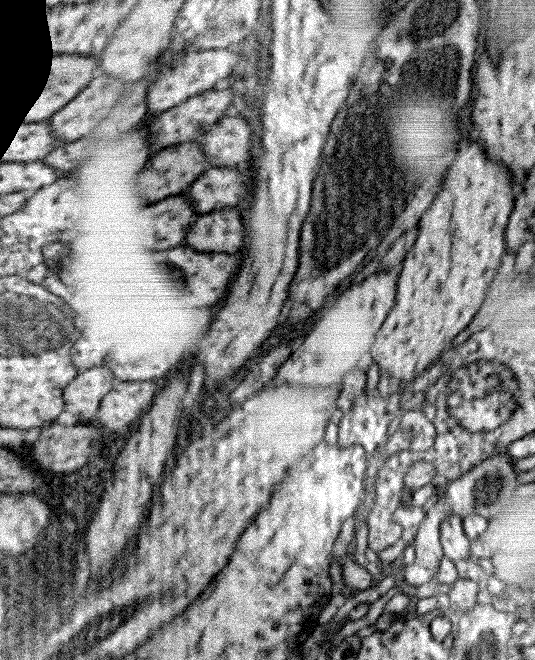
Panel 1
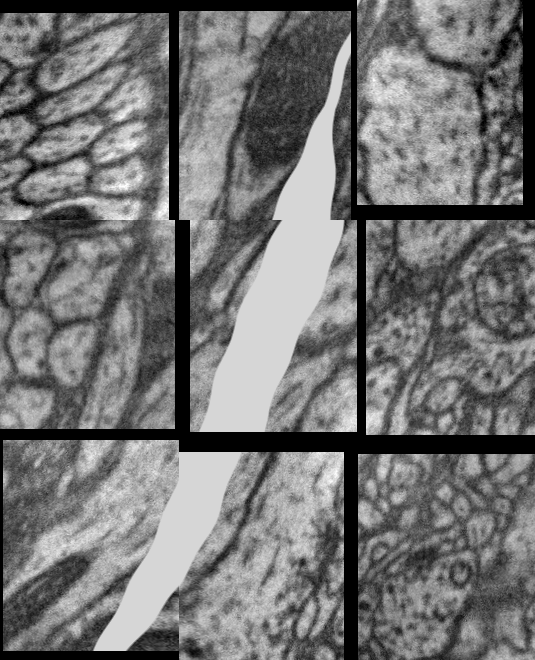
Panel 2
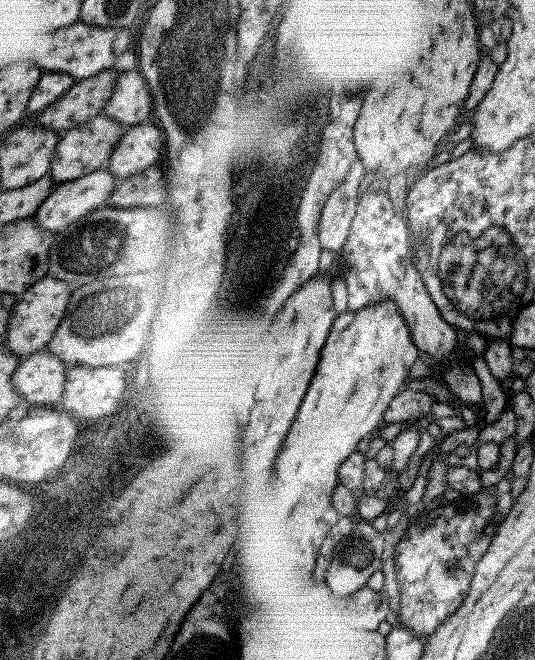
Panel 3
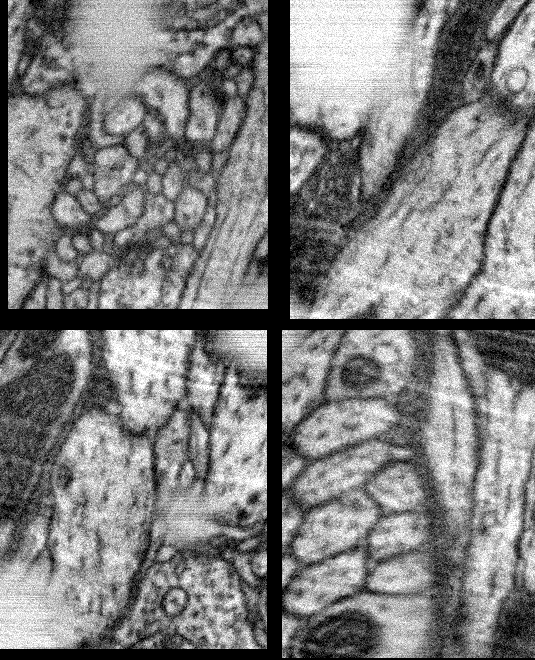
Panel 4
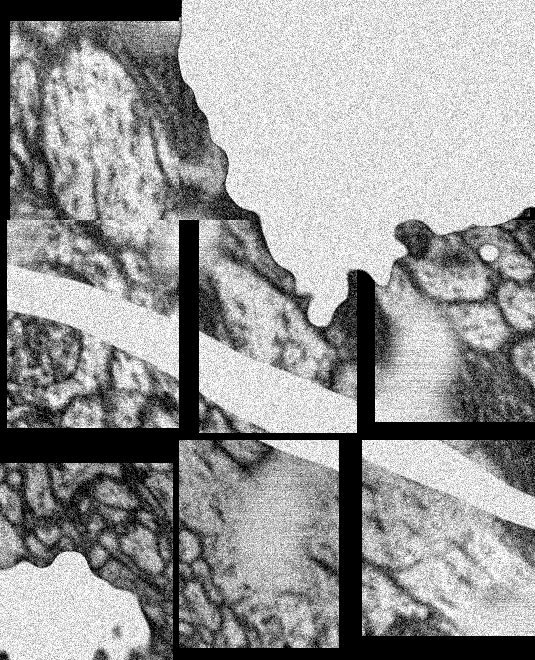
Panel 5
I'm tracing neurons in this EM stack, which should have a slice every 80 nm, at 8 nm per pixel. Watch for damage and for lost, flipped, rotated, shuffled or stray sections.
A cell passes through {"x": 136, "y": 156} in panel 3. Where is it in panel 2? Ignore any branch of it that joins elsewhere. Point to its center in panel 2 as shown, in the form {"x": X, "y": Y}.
{"x": 122, "y": 140}

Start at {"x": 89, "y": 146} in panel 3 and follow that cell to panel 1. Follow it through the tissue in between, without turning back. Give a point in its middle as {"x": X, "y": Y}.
{"x": 170, "y": 172}

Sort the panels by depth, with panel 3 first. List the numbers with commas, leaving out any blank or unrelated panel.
3, 5, 4, 2, 1

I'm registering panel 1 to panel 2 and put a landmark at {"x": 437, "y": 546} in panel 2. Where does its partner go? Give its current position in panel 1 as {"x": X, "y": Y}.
{"x": 419, "y": 601}

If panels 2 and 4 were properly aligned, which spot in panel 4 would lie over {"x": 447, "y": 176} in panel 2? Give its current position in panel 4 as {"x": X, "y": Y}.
{"x": 116, "y": 569}

